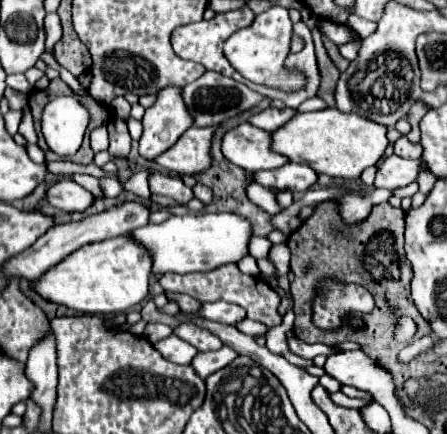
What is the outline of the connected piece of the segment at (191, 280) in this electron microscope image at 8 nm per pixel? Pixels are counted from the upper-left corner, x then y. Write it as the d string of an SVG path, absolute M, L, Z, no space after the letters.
M223 264L211 272L189 272L189 274L163 274L159 280L163 290L169 292L181 292L181 294L189 294L199 302L217 302L217 300L225 300L225 302L233 302L239 304L241 308L247 310L247 318L263 322L265 326L273 328L277 324L281 324L281 316L277 314L277 306L279 306L279 294L275 290L271 290L267 286L267 282L263 278L251 278L245 276L237 270L235 264Z

